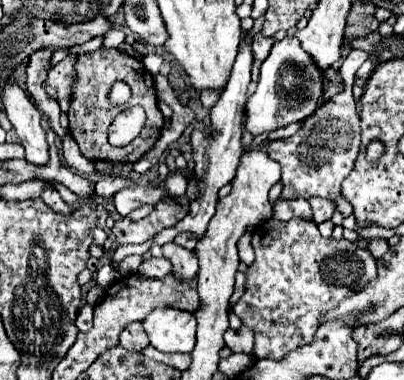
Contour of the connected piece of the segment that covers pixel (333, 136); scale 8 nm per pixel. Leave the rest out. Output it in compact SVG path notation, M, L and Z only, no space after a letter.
M352 48L340 69L343 91L327 99L311 117L307 117L295 135L269 143L269 157L281 165L283 191L279 199L321 197L334 201L344 217L352 213L352 205L341 196L341 183L351 173L361 147L361 121L352 88L355 73L368 57L368 52Z

